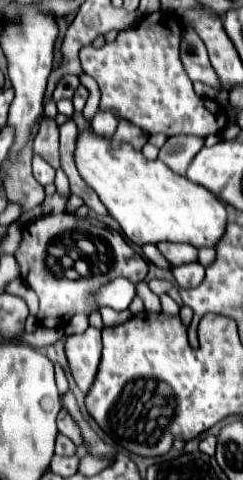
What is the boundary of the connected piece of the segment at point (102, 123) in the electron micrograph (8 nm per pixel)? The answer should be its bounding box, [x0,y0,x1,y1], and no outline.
[91,112,119,134]

